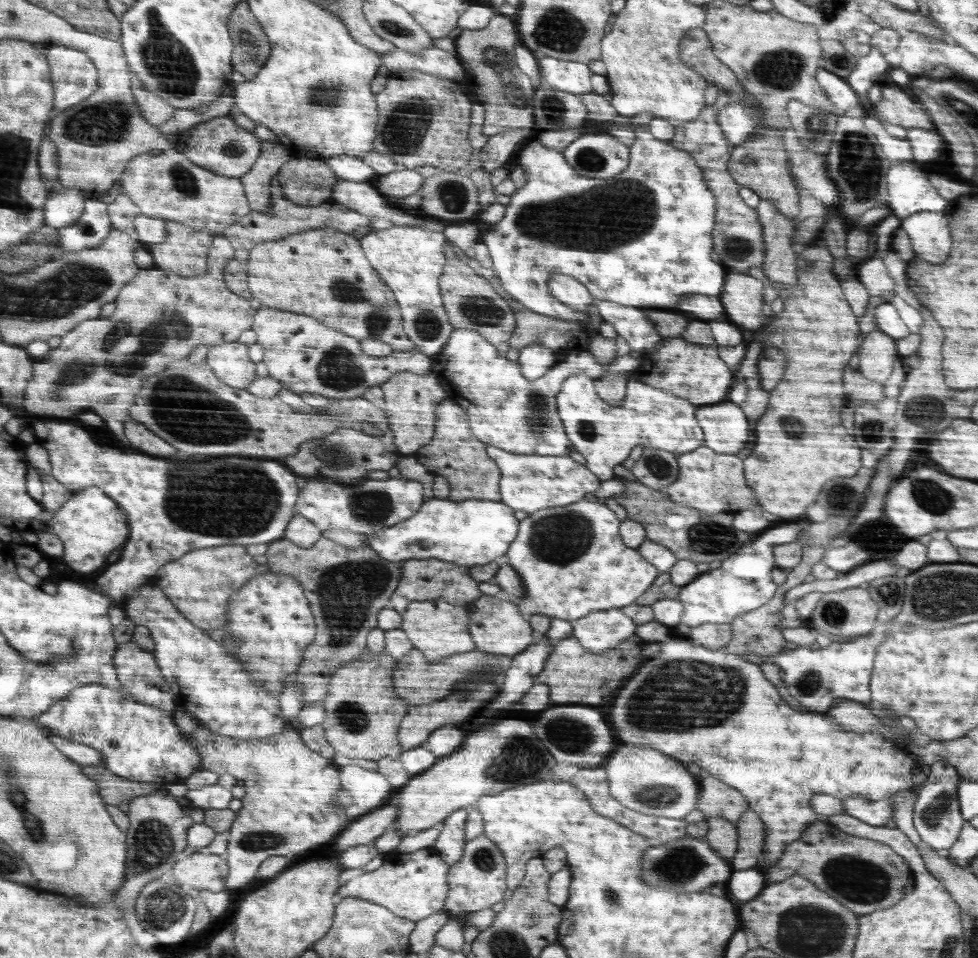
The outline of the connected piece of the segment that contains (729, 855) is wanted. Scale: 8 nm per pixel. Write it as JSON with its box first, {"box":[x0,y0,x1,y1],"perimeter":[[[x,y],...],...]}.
{"box":[704,816,737,862],"perimeter":[[[711,816],[706,821],[709,831],[704,839],[717,854],[731,862],[737,851],[737,827],[721,816]]]}

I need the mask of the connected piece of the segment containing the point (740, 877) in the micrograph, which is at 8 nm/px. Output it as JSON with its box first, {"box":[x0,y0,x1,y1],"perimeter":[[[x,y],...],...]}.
{"box":[722,867,766,908],"perimeter":[[[752,867],[733,871],[722,891],[728,894],[728,898],[740,908],[749,900],[756,899],[764,886],[766,886],[766,876]]]}

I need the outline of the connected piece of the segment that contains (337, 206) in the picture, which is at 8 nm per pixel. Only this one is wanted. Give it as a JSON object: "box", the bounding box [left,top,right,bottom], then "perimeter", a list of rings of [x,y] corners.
{"box":[221,176,371,300],"perimeter":[[[274,176],[272,182],[272,207],[269,208],[269,211],[251,210],[240,222],[234,223],[230,228],[221,232],[221,235],[225,236],[235,249],[235,255],[229,260],[229,266],[223,272],[224,282],[238,296],[244,296],[246,300],[250,300],[253,297],[253,293],[249,291],[249,285],[247,284],[247,268],[249,267],[249,255],[252,254],[252,250],[257,244],[264,241],[278,240],[288,235],[322,227],[336,228],[340,232],[345,232],[350,235],[360,227],[366,226],[371,226],[369,217],[356,212],[354,209],[346,208],[340,203],[329,201],[313,206],[292,203],[292,201],[284,197],[281,184],[277,176]]]}

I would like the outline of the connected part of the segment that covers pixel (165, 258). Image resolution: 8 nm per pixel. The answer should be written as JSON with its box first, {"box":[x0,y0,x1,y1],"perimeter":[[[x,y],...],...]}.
{"box":[145,221,213,277],"perimeter":[[[165,221],[165,227],[167,235],[160,244],[145,246],[152,252],[155,266],[183,277],[206,274],[213,232],[176,221]]]}

